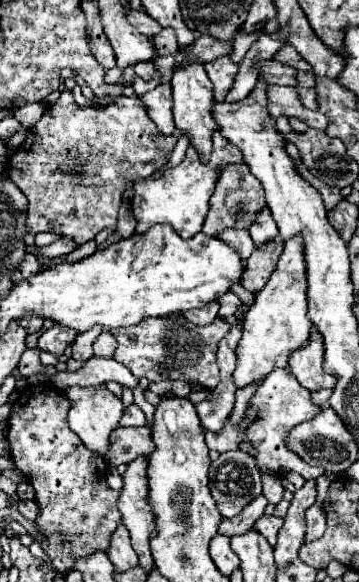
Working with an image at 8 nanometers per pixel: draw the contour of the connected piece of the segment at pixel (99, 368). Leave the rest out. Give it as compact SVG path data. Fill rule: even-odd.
M97 356L87 360L85 366L77 372L57 372L53 376L47 376L47 382L57 386L59 390L67 390L73 384L81 384L81 386L97 384L99 386L99 384L107 384L111 380L115 380L127 388L137 388L137 384L139 384L139 380L131 374L129 368L125 368L117 360L97 358Z

